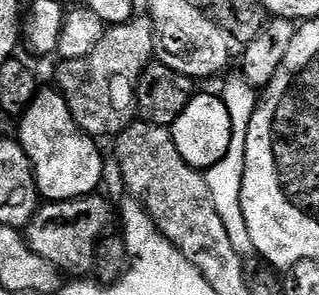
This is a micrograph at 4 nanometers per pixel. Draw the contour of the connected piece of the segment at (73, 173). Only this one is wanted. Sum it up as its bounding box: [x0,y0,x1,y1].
[19,91,105,201]

